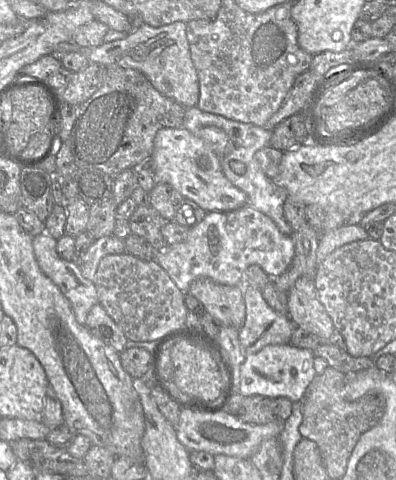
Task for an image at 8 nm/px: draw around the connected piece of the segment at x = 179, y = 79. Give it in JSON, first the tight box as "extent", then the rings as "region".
{"extent":[54,23,200,108],"region":[[[146,23],[137,30],[127,33],[124,39],[103,43],[97,47],[80,47],[73,41],[57,46],[54,54],[80,52],[90,62],[105,66],[131,68],[143,73],[162,95],[176,101],[185,108],[197,106],[200,98],[200,84],[187,38],[187,23],[174,23],[153,27]]]}

